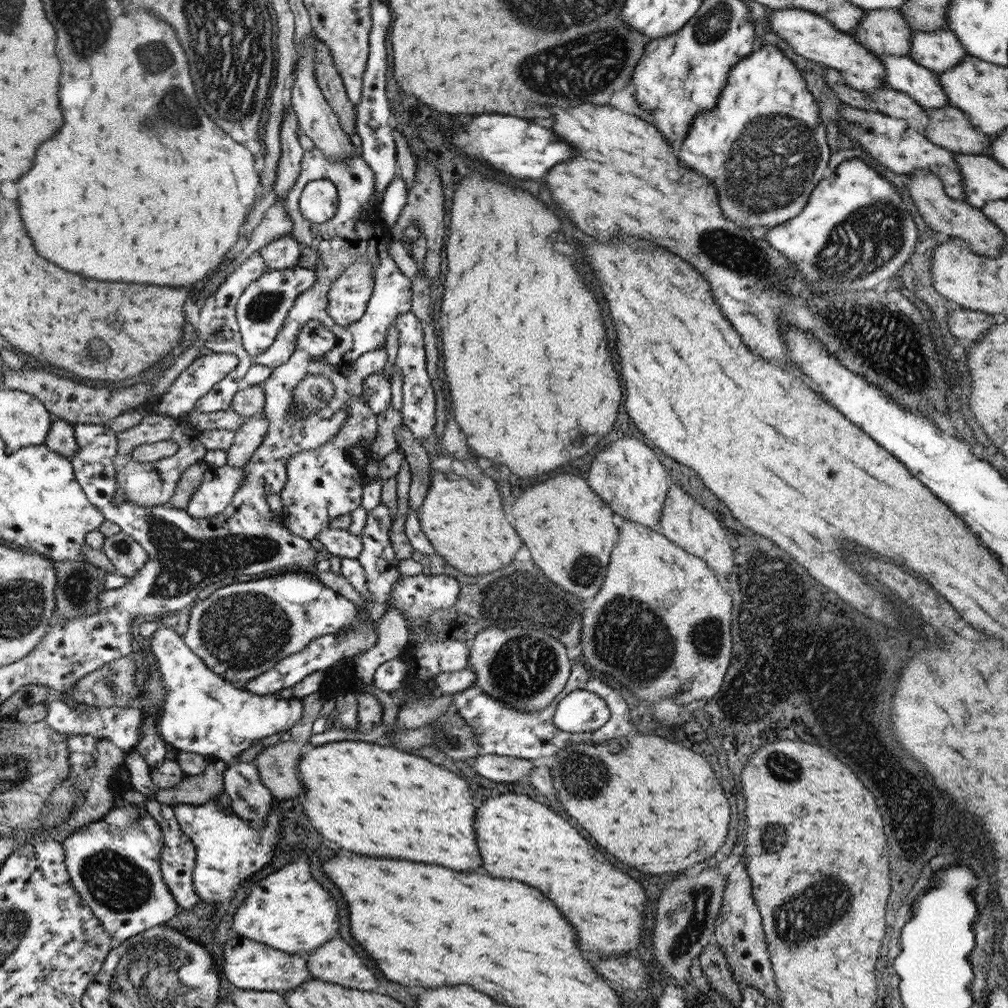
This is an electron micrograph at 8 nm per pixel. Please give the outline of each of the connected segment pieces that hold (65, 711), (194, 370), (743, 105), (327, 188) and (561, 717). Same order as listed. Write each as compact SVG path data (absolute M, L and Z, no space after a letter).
M54 698L50 702L45 702L45 705L48 714L46 714L44 722L50 725L50 728L56 729L58 732L66 734L66 736L88 734L98 740L108 739L126 753L133 750L140 742L139 726L144 717L142 717L142 710L137 705L133 705L130 709L86 706L86 711L78 711L78 709L74 709L74 707L70 707Z
M214 353L210 355L202 355L193 360L193 362L181 372L181 374L172 382L168 391L158 398L158 408L154 408L152 413L170 416L172 418L184 418L189 412L195 408L195 402L203 397L212 387L228 378L239 365L239 358L235 354Z
M764 45L732 68L716 108L694 120L678 158L682 165L702 172L714 182L722 210L738 226L776 226L801 214L828 170L831 150L820 115L821 107L816 104L801 69L777 46Z
M331 180L308 182L301 192L300 212L305 225L331 220L338 209L338 192Z
M572 691L560 700L554 714L555 725L566 732L594 732L609 720L607 702L588 691Z

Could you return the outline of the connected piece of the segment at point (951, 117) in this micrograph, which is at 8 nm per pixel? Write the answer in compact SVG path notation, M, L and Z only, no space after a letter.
M942 106L938 108L926 108L930 115L930 122L926 129L926 136L931 143L938 146L952 149L955 153L962 154L988 154L991 145L991 135L984 134L973 127L967 114L959 108L952 106Z

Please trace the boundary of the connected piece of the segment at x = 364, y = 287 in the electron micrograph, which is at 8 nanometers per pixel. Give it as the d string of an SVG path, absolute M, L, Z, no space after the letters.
M364 262L350 265L327 292L328 314L336 324L358 322L367 309L374 290L372 267Z

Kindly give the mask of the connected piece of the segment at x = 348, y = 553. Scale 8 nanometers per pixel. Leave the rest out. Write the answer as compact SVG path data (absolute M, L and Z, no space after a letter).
M327 528L317 534L317 539L328 552L342 559L357 559L363 549L362 539L350 533L348 529Z

